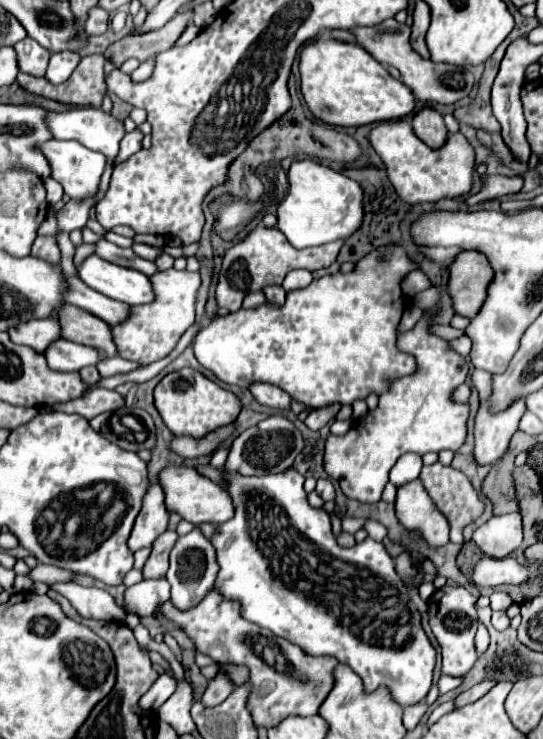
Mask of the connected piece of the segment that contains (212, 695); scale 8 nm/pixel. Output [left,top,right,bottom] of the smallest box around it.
[200,676,232,708]

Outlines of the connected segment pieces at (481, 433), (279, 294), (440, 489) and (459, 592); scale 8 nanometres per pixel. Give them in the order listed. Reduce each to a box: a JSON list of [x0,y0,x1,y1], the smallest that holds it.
[[474,400,526,466],[264,286,286,306],[418,462,484,544],[428,586,478,676]]

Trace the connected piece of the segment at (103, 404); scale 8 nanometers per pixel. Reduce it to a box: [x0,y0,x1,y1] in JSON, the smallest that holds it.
[56,388,124,418]

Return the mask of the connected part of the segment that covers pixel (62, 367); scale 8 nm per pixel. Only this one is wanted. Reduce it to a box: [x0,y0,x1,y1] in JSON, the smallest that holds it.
[44,338,100,372]

